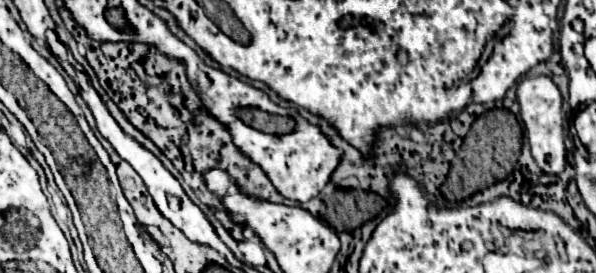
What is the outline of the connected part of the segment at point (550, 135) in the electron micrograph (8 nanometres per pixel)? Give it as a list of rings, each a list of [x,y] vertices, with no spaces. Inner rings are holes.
[[[536,76],[524,78],[518,84],[516,92],[520,104],[520,116],[526,128],[526,136],[530,142],[532,156],[541,171],[545,174],[558,175],[567,165],[567,152],[564,131],[564,117],[562,112],[562,94],[550,76]],[[560,136],[560,138],[558,138]]]

